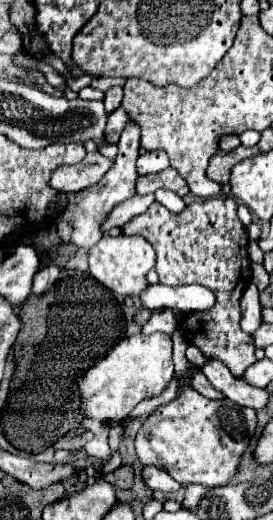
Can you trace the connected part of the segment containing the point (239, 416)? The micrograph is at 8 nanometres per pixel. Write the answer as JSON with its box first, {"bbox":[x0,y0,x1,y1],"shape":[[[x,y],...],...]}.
{"bbox":[135,329,257,487],"shape":[[[177,329],[173,333],[173,361],[175,361],[175,373],[177,373],[177,397],[173,401],[169,401],[167,405],[157,407],[141,425],[141,429],[137,431],[135,437],[135,453],[137,453],[137,461],[141,465],[155,465],[159,469],[167,469],[167,473],[171,473],[171,477],[175,481],[179,481],[181,485],[189,485],[189,483],[199,483],[205,487],[217,487],[217,485],[225,485],[239,467],[239,457],[241,453],[249,447],[251,437],[255,437],[257,433],[257,415],[253,409],[235,405],[233,401],[217,401],[217,399],[207,399],[201,393],[197,393],[191,387],[191,371],[197,369],[193,363],[187,361],[185,357],[185,349],[187,349],[187,339],[183,337],[181,329]]]}

